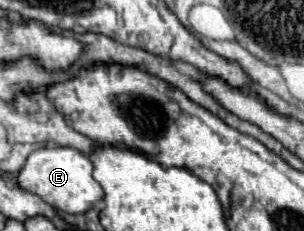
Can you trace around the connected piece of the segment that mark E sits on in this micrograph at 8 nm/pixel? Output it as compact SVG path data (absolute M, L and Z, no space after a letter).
M42 147L34 151L20 175L18 175L18 185L38 197L42 197L48 205L52 205L58 211L64 213L86 213L88 209L94 207L94 203L104 199L102 187L94 181L92 177L92 161L86 153L72 149L72 147Z

